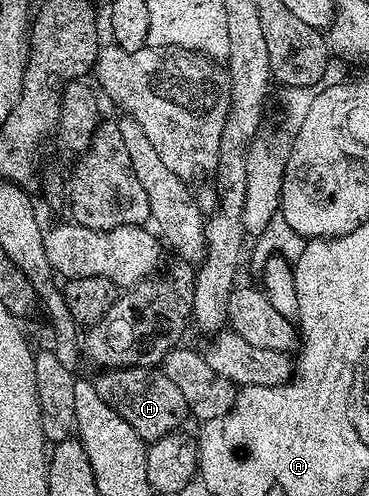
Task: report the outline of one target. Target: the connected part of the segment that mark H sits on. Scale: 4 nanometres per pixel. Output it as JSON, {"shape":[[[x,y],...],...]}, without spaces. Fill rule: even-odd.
{"shape":[[[118,367],[101,370],[97,375],[100,376],[95,376],[94,382],[102,400],[108,402],[148,445],[172,432],[179,432],[180,422],[189,418],[186,397],[182,397],[178,385],[174,385],[162,369]]]}

